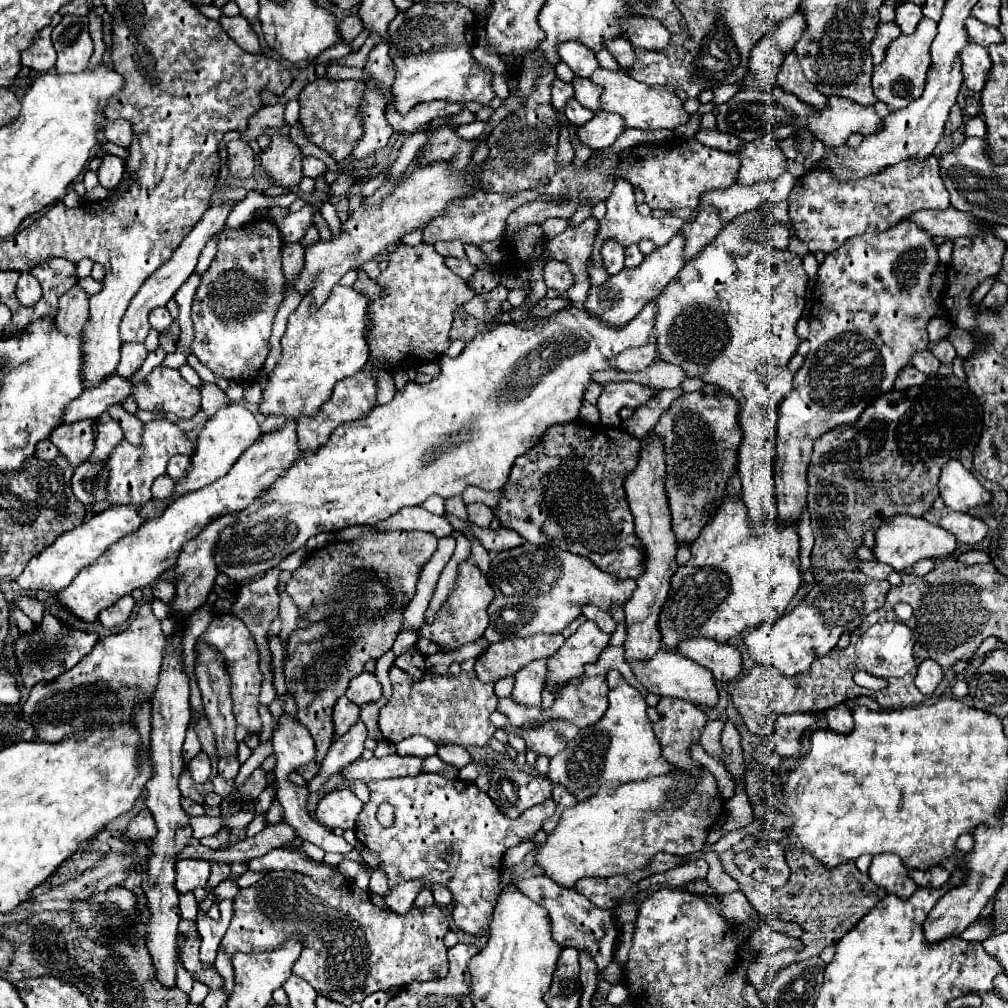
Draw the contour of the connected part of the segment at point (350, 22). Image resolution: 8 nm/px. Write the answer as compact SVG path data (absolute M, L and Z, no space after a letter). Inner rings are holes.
M347 16L341 24L339 24L339 30L341 30L341 36L347 44L351 44L357 34L363 30L363 20L359 20L359 16Z

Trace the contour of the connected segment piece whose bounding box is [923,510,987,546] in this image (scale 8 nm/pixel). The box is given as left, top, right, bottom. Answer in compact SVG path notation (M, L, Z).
M949 510L949 512L941 514L941 516L933 514L933 512L927 512L923 518L927 522L939 524L941 528L949 530L951 534L955 534L957 542L961 542L961 544L975 546L975 544L979 544L987 536L987 524L983 520L971 516L971 514Z

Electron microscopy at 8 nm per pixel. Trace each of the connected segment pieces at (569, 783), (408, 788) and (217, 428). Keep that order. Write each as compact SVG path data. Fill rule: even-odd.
M621 678L621 682L609 690L607 714L599 720L599 724L579 730L567 748L551 760L547 776L553 782L563 784L577 796L577 800L585 800L609 780L631 782L667 772L671 772L671 766L659 754L659 740L653 732L651 720L647 718L647 702L637 688Z
M441 774L379 780L379 784L369 784L369 790L371 800L357 816L355 836L365 848L379 854L381 864L377 870L387 874L389 888L405 880L421 880L421 888L431 888L433 884L447 886L455 904L453 922L471 936L489 934L503 854L511 846L531 840L543 822L555 814L555 802L549 798L525 810L519 818L509 820L475 784L459 778L449 780ZM381 802L389 802L395 808L395 824L391 828L383 828L375 818Z
M229 404L221 410L215 412L213 418L207 420L207 424L203 426L199 440L197 440L197 450L195 456L191 458L191 472L187 474L187 482L183 484L175 484L175 496L167 502L157 502L151 500L143 506L143 520L149 520L151 516L159 516L159 512L163 512L163 508L169 506L169 502L173 502L179 494L197 490L201 486L207 486L207 482L215 482L219 476L227 474L229 468L237 462L237 458L261 436L261 428L257 422L257 416L253 412L249 412L245 406L241 404Z

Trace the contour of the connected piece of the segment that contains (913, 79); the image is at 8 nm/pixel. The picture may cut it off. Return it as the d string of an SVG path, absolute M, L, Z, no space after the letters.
M923 16L917 30L913 34L901 34L899 38L895 38L887 46L883 62L875 66L875 70L873 70L873 92L891 110L901 110L909 102L917 100L923 94L923 88L927 82L927 72L931 66L929 46L935 40L935 36L937 36L937 22Z

